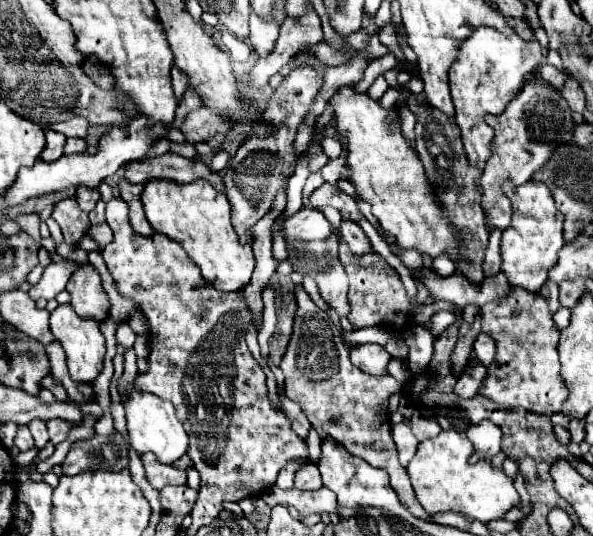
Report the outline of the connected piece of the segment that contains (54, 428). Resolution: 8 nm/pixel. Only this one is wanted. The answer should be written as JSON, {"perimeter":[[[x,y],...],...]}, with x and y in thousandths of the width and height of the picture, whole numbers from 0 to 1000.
{"perimeter":[[[84,782],[84,785],[81,785],[81,808],[84,808],[84,823],[88,823],[91,830],[105,826],[105,823],[115,815],[115,808],[118,808],[118,800],[121,800],[121,797],[125,797],[125,793],[115,793],[115,785]]]}

